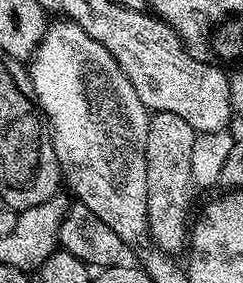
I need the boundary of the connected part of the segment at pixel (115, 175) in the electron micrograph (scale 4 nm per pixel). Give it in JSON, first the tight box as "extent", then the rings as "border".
{"extent":[28,21,150,248],"border":[[[53,21],[48,24],[43,41],[28,64],[29,79],[37,94],[37,104],[47,120],[53,148],[61,166],[64,182],[74,191],[76,202],[87,205],[121,238],[126,248],[141,247],[150,242],[147,221],[147,129],[149,108],[139,101],[135,85],[119,69],[119,61],[87,29],[78,23]]]}

